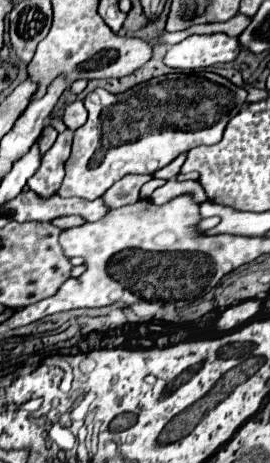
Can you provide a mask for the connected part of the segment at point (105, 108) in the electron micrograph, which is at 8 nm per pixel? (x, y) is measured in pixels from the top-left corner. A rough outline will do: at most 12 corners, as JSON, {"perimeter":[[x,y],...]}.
{"perimeter":[[205,70],[85,96],[63,198],[217,144],[247,92]]}

